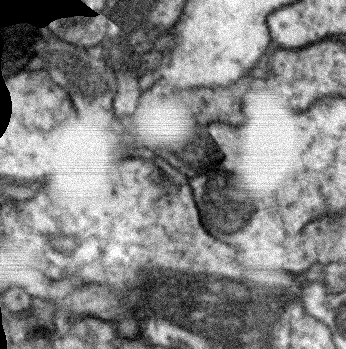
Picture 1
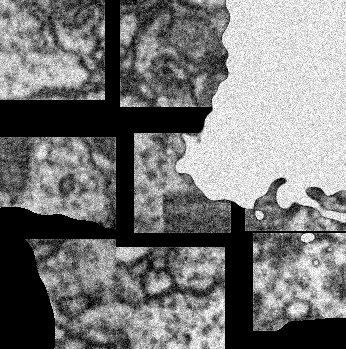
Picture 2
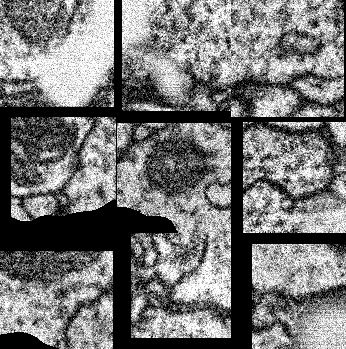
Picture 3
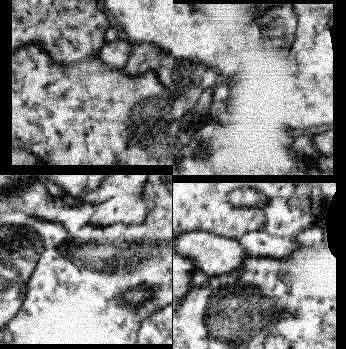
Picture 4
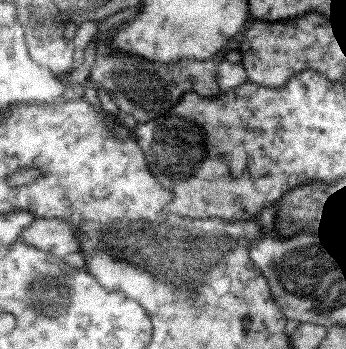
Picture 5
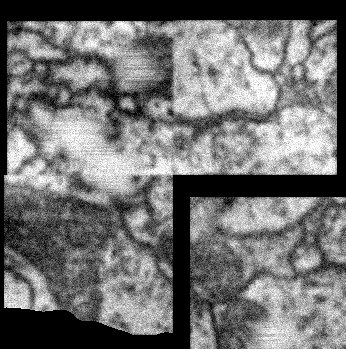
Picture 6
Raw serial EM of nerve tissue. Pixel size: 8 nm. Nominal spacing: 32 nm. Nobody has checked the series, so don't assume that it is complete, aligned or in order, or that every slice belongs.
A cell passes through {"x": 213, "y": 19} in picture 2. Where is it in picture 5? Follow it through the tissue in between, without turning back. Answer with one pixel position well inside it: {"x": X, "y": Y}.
{"x": 143, "y": 89}

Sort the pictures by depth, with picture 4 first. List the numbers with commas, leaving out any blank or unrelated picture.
4, 3, 5, 2, 1, 6

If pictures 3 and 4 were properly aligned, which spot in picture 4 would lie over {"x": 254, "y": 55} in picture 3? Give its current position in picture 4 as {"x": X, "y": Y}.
{"x": 206, "y": 209}

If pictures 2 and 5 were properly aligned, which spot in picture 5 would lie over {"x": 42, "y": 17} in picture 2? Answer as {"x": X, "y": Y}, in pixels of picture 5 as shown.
{"x": 16, "y": 29}

